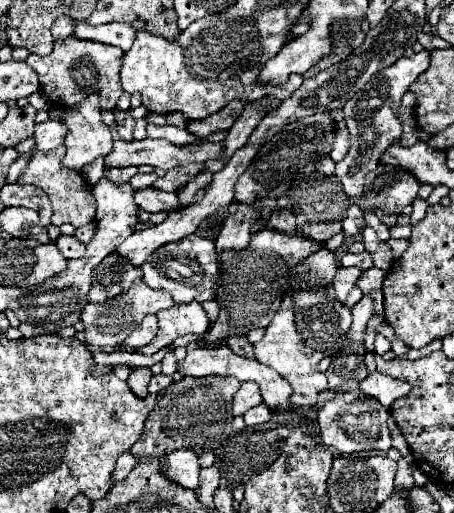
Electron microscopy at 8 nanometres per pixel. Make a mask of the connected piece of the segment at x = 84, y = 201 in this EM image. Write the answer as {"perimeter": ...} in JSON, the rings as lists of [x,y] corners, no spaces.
{"perimeter":[[[59,146],[57,150],[49,152],[49,154],[41,154],[41,152],[33,152],[31,160],[27,162],[27,166],[23,168],[23,172],[19,174],[19,184],[31,184],[31,186],[37,186],[41,188],[51,204],[53,204],[53,218],[51,222],[55,226],[61,226],[61,224],[73,224],[75,228],[83,226],[83,224],[89,224],[95,220],[95,212],[97,212],[97,206],[95,206],[95,196],[93,196],[93,188],[83,180],[81,172],[77,170],[69,170],[69,168],[63,168],[61,160],[65,156],[65,148]]]}

